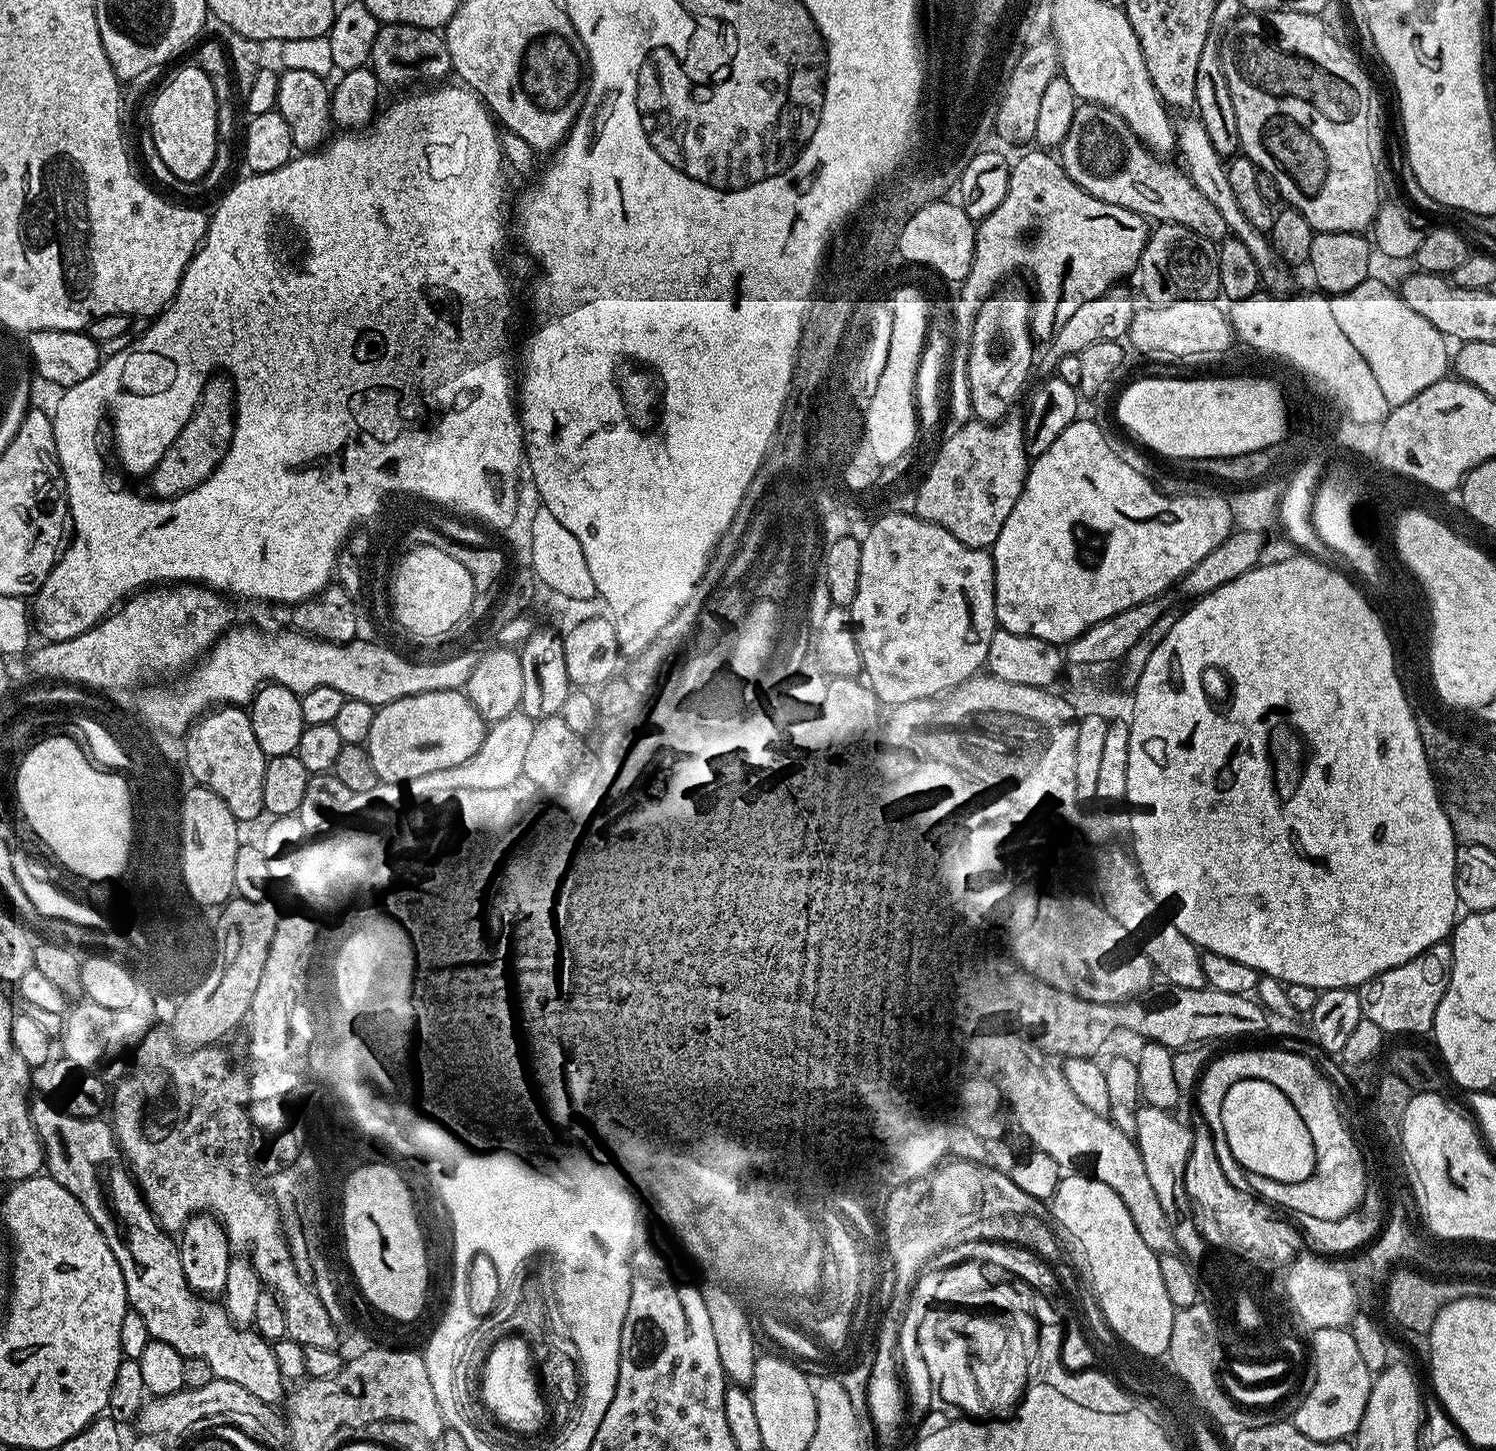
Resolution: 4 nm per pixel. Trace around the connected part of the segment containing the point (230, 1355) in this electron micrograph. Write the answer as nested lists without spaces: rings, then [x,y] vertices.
[[[33,1099],[28,1105],[34,1130],[38,1134],[40,1144],[44,1147],[44,1168],[54,1182],[58,1182],[80,1205],[94,1218],[98,1230],[106,1238],[118,1266],[122,1270],[122,1278],[126,1282],[128,1307],[133,1312],[142,1314],[142,1322],[146,1322],[146,1330],[151,1339],[166,1342],[166,1346],[174,1346],[178,1354],[185,1358],[202,1358],[202,1362],[210,1365],[213,1377],[225,1379],[226,1382],[238,1382],[250,1390],[251,1394],[262,1402],[273,1406],[285,1399],[286,1381],[279,1372],[275,1350],[269,1341],[263,1340],[255,1330],[241,1330],[232,1323],[223,1303],[205,1302],[186,1282],[182,1274],[182,1262],[177,1241],[156,1223],[155,1216],[148,1208],[140,1189],[132,1179],[126,1161],[120,1155],[120,1146],[116,1143],[116,1133],[112,1131],[107,1119],[91,1116],[78,1118],[64,1111],[51,1099]]]

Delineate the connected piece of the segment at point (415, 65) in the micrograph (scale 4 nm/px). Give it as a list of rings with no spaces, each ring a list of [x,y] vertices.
[[[380,24],[376,29],[370,67],[377,82],[385,89],[404,88],[419,80],[444,82],[452,72],[450,50],[437,29],[410,26],[409,24]]]

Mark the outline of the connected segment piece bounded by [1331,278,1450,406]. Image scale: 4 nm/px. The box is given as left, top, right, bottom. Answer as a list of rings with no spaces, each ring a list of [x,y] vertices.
[[[1369,278],[1354,286],[1354,290],[1333,295],[1331,304],[1339,329],[1368,360],[1392,406],[1410,402],[1426,386],[1445,379],[1444,371],[1450,368],[1449,341],[1422,314],[1410,310],[1395,287],[1387,288],[1382,281]]]

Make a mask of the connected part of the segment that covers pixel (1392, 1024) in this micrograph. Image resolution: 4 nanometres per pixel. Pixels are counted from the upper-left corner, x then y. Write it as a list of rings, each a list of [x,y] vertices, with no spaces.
[[[1445,942],[1435,944],[1422,954],[1410,958],[1394,970],[1386,970],[1375,976],[1359,989],[1364,1019],[1374,1022],[1385,1034],[1392,1032],[1425,1032],[1431,1033],[1432,1023],[1438,1010],[1438,1002],[1446,994],[1452,983],[1452,945]]]

